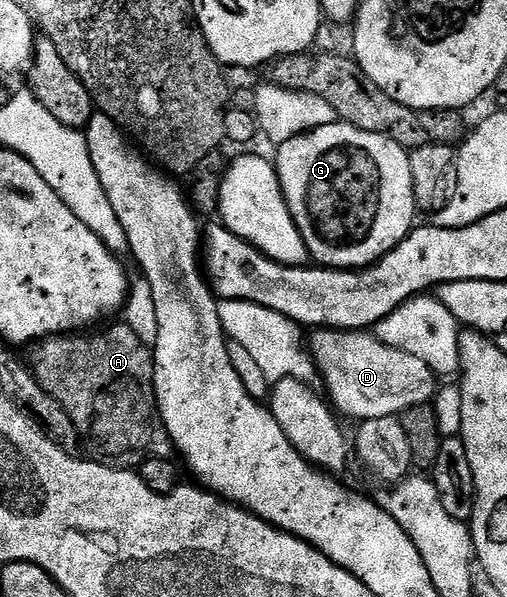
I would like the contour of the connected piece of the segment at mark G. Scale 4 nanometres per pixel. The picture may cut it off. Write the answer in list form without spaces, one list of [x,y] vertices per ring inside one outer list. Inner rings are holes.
[[[337,122],[290,138],[279,145],[277,152],[280,153],[274,156],[274,167],[284,203],[300,232],[307,255],[311,259],[313,256],[317,265],[357,270],[366,268],[397,248],[412,231],[412,219],[418,213],[418,205],[414,178],[410,174],[410,152],[398,142],[382,134],[358,130],[352,124]]]

